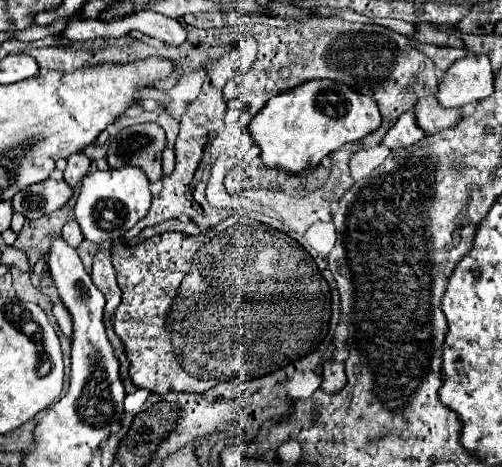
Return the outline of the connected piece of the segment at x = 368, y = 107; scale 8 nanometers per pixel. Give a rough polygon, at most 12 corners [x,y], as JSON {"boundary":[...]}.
{"boundary":[[333,81],[275,95],[249,133],[269,169],[311,173],[377,131],[375,101]]}

